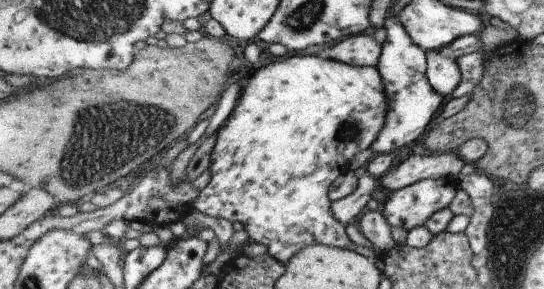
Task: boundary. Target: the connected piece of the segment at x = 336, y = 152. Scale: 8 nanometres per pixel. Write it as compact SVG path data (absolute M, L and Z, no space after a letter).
M326 55L291 57L279 62L273 62L253 72L247 80L243 91L238 98L236 107L228 116L225 124L218 132L214 149L212 150L212 160L210 164L210 183L199 193L199 198L194 206L200 214L209 217L219 217L227 219L231 223L242 222L244 230L247 232L248 241L262 244L268 247L268 253L273 254L277 261L286 264L295 254L298 254L307 246L315 244L330 245L333 247L346 248L353 242L345 230L345 226L331 211L333 204L329 198L328 190L331 189L333 182L348 171L351 156L363 152L377 142L379 134L385 128L387 122L387 112L389 112L389 96L387 96L387 86L385 80L379 73L377 67L370 66L351 66L339 60L328 59Z

